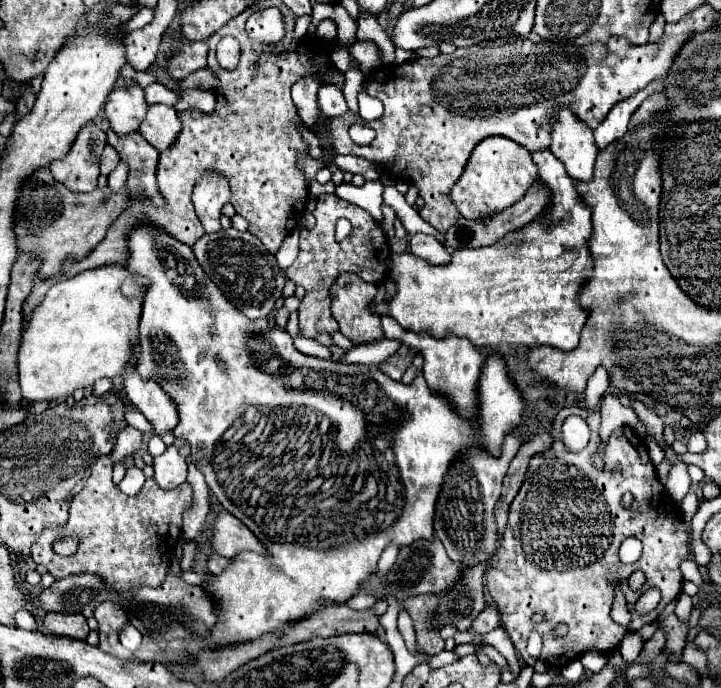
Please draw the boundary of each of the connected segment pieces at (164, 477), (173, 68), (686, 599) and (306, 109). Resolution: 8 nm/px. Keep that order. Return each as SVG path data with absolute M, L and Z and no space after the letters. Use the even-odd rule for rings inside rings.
M168 446L164 454L154 458L154 480L160 488L172 490L186 482L186 460L178 454L174 446Z
M192 42L180 48L174 48L168 56L168 72L176 82L186 80L192 72L206 66L208 44L206 42Z
M682 592L682 594L680 594L680 598L678 598L678 604L676 604L674 614L676 614L680 620L688 622L690 612L692 612L692 600L690 600L690 596L686 596L686 594Z
M304 78L292 86L292 100L298 108L298 116L304 122L308 130L314 130L320 120L320 108L318 108L318 88L314 78Z

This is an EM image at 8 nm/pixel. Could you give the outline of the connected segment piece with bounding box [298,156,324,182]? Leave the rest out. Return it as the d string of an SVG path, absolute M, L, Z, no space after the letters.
M306 156L306 158L300 158L298 162L302 164L302 172L306 174L308 182L310 182L310 180L314 180L314 176L316 176L316 172L318 172L320 168L324 168L324 162L322 162L322 160L312 160L310 156Z

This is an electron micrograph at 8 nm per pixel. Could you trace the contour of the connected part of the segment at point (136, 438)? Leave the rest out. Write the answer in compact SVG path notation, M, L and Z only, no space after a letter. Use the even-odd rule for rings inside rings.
M128 426L126 430L122 430L122 432L118 434L116 446L114 446L110 458L112 458L114 462L120 462L120 460L124 460L126 456L132 456L132 454L140 448L140 444L142 444L142 432L138 432L136 428Z

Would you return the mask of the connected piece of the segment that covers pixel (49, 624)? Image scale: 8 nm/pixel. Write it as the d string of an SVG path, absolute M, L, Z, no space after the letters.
M48 612L44 616L44 628L52 636L68 636L86 640L90 628L84 616L80 614L62 614L62 612Z

